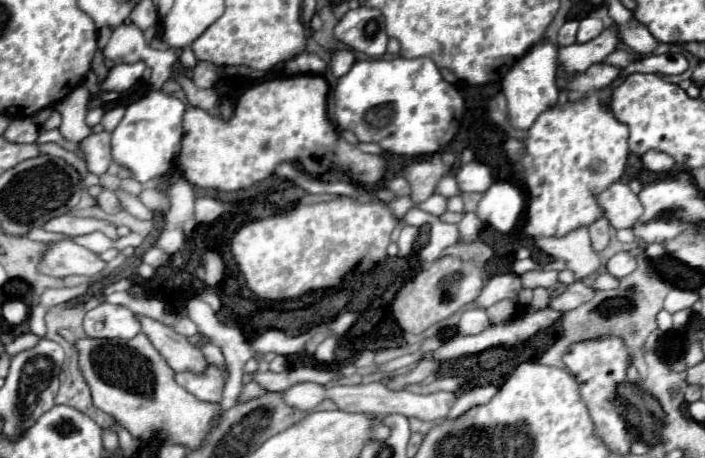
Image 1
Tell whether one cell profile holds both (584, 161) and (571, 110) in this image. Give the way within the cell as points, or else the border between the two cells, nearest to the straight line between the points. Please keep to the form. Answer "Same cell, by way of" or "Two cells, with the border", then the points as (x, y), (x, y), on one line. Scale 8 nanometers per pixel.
Same cell, by way of (587, 156), (579, 148), (564, 124)

